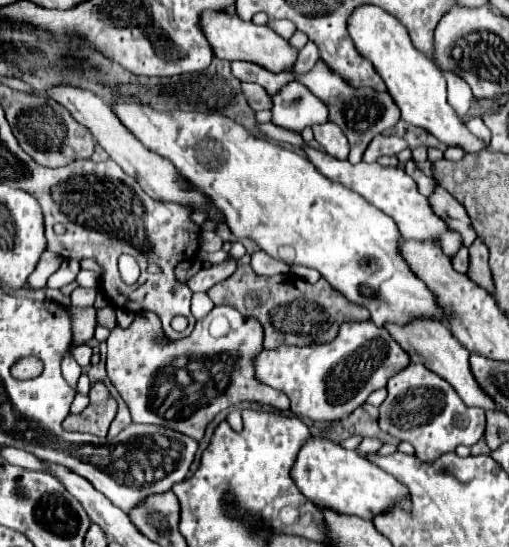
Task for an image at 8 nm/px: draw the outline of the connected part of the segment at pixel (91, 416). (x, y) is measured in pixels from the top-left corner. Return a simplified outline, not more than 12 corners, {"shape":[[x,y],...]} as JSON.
{"shape":[[102,381],[91,387],[91,405],[65,417],[65,431],[105,439],[117,401]]}

